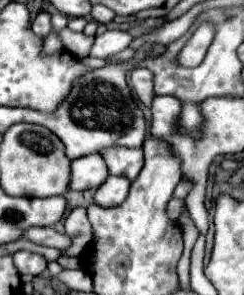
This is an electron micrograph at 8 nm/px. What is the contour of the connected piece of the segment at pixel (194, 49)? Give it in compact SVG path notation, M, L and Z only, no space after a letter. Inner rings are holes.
M203 23L195 35L189 39L189 43L185 45L185 49L179 53L179 63L183 67L195 67L197 63L201 63L205 59L205 53L213 41L215 35L215 27L211 23Z

